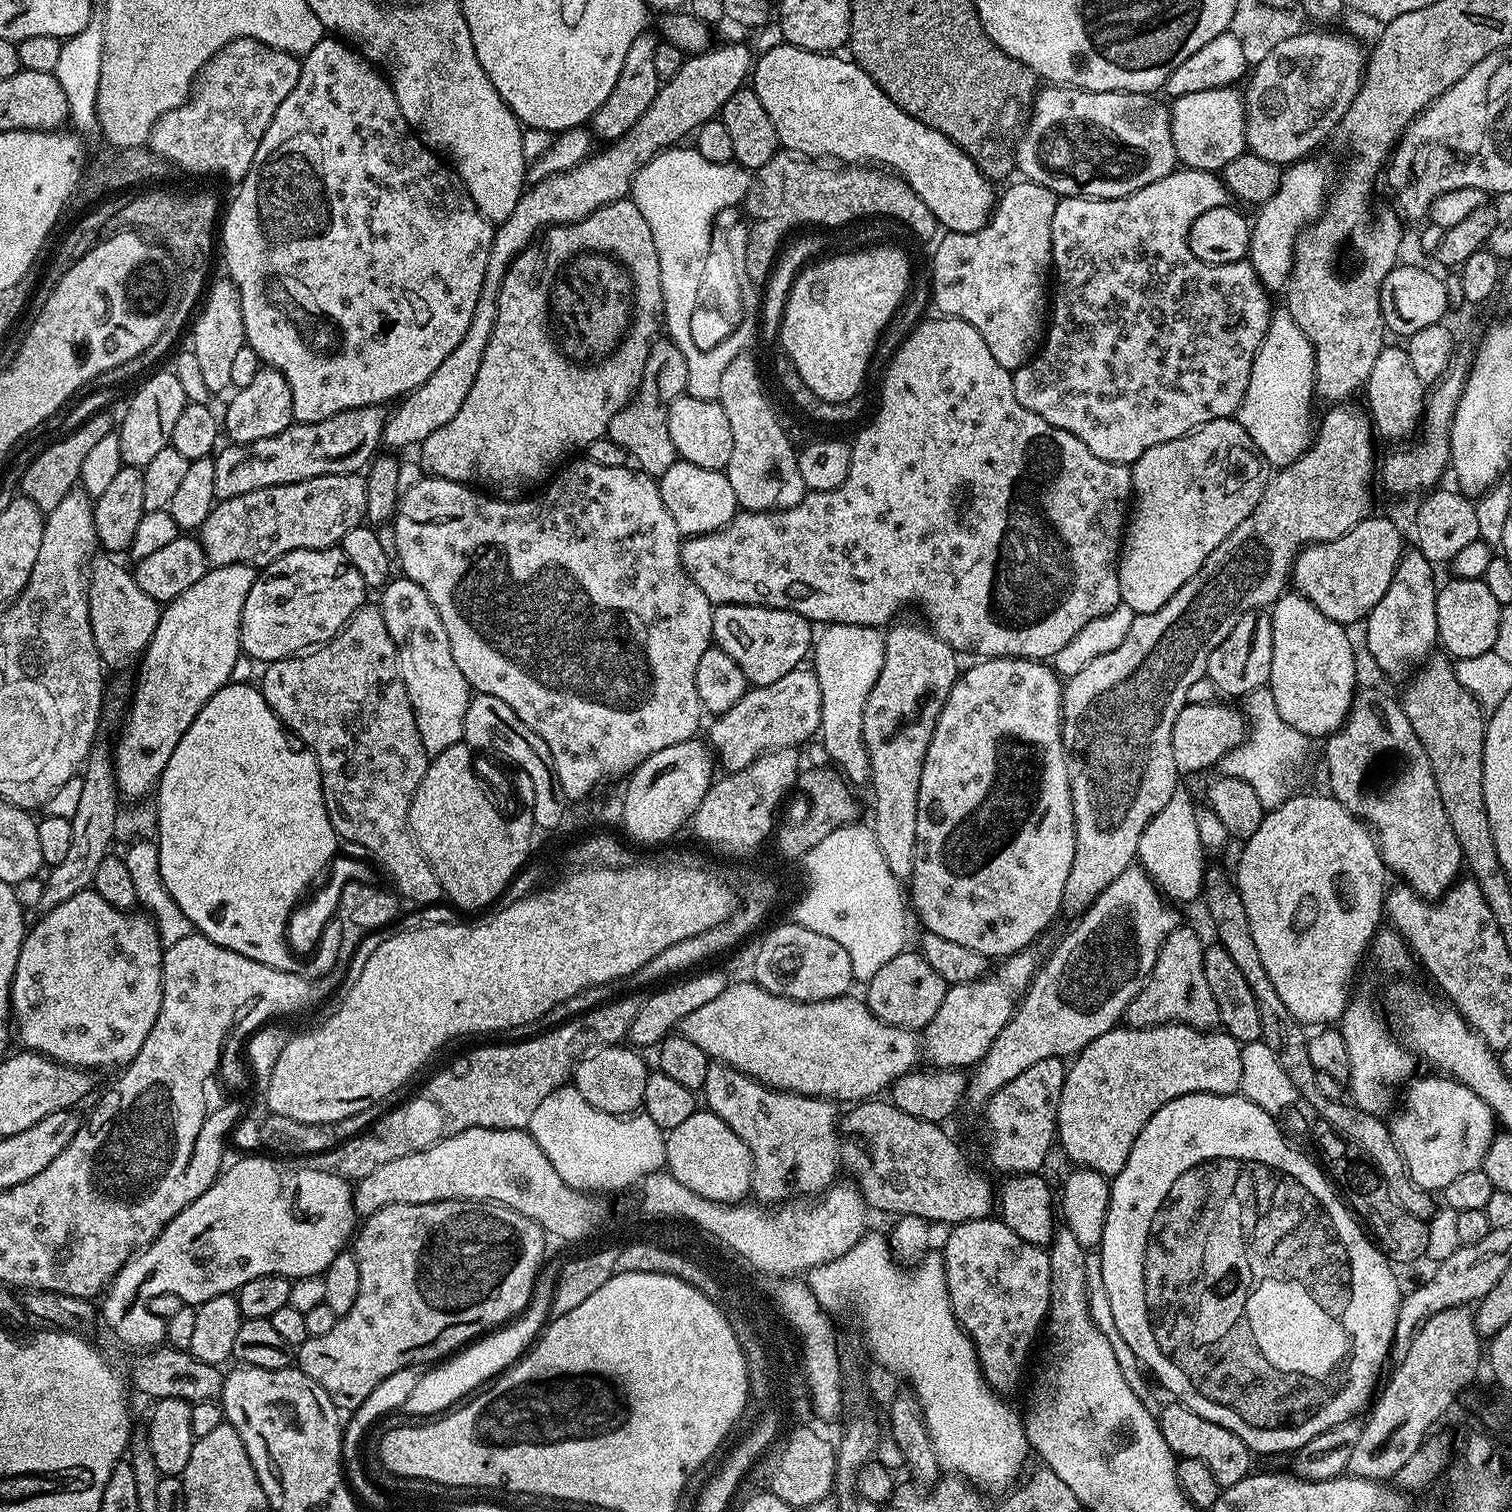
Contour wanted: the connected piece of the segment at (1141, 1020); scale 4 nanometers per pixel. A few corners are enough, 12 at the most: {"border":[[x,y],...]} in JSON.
{"border":[[1177,926],[1144,989],[1124,1011],[1130,1028],[1220,1015],[1204,969],[1205,941]]}

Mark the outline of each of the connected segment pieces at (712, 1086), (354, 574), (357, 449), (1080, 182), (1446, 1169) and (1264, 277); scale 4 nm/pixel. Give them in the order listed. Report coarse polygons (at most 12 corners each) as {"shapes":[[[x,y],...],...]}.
{"shapes":[[[709,1063],[702,1100],[746,1142],[757,1201],[837,1179],[833,1101]],[[343,547],[263,565],[240,650],[285,660],[366,603]],[[383,407],[293,423],[214,456],[217,501],[359,473]],[[1147,92],[1036,93],[1023,179],[1113,200],[1177,171]],[[1443,1074],[1413,1079],[1390,1127],[1436,1194],[1483,1165],[1498,1121]],[[1327,166],[1285,167],[1254,216],[1247,259],[1269,293],[1287,289],[1303,229],[1323,214]]]}

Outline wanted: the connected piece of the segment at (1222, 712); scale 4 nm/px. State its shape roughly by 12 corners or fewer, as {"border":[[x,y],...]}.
{"border":[[1187,703],[1171,735],[1175,766],[1215,767],[1247,736],[1247,717]]}

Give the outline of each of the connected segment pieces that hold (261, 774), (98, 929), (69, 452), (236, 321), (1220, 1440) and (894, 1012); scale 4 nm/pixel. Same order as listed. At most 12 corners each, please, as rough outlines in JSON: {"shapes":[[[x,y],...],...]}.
{"shapes":[[[259,687],[198,710],[154,789],[193,929],[283,972],[338,837]],[[92,888],[27,929],[25,1049],[123,1069],[162,1006],[164,949]],[[105,410],[29,462],[18,488],[47,514],[77,487],[86,453],[114,431]],[[221,278],[196,316],[190,350],[209,393],[232,388],[246,346],[238,290]],[[1182,1403],[1158,1412],[1166,1446],[1198,1459],[1221,1489],[1253,1471],[1238,1434]],[[919,951],[866,981],[866,1003],[890,1026],[922,1030],[949,987]]]}

